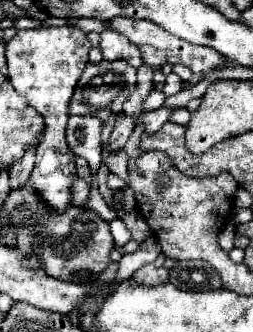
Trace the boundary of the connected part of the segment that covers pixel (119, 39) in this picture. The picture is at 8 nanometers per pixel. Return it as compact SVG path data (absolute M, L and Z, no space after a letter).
M106 30L102 32L102 42L100 42L104 60L126 60L130 66L140 68L142 66L142 54L136 44L132 44L124 34L116 30Z

